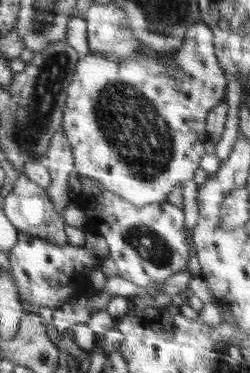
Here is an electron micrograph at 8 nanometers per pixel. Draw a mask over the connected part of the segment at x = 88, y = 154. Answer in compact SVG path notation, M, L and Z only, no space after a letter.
M199 18L196 23L193 23L192 27L188 28L188 31L186 32L185 42L182 44L182 47L179 50L170 54L163 54L162 59L160 59L160 56L161 54L159 54L158 59L146 59L146 57L132 57L132 59L119 59L118 62L103 59L98 53L92 53L88 56L80 57L79 61L77 62L77 67L74 70L73 78L71 79L70 85L67 89L67 98L65 99L65 107L61 123L61 129L63 130L65 138L68 140L68 143L70 144L73 153L73 168L76 169L77 173L79 175L83 175L84 177L89 177L90 179L97 181L97 183L99 183L102 187L105 187L108 191L119 195L122 199L125 199L126 201L129 201L132 205L138 207L153 203L166 202L168 199L168 195L170 195L170 192L174 189L174 187L176 187L177 185L182 185L184 181L190 181L193 179L193 175L194 173L196 173L196 169L200 167L200 160L202 159L202 156L206 153L204 150L204 143L209 141L208 132L206 132L206 117L208 117L208 113L210 113L210 110L213 110L214 107L216 107L220 103L220 101L226 99L227 95L228 79L227 75L224 73L224 70L220 68L220 65L218 65L213 42L213 31L201 20L201 18Z

